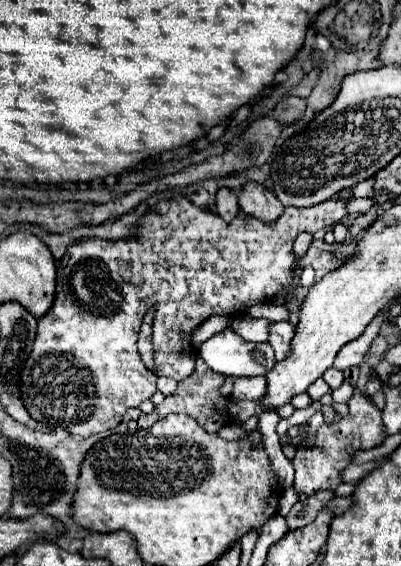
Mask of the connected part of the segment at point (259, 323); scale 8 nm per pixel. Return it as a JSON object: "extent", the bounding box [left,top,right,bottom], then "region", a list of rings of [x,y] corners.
{"extent":[231,316,269,342],"region":[[[239,316],[231,322],[231,328],[249,342],[265,342],[267,340],[267,326],[269,320],[263,318],[253,318],[253,316]]]}

